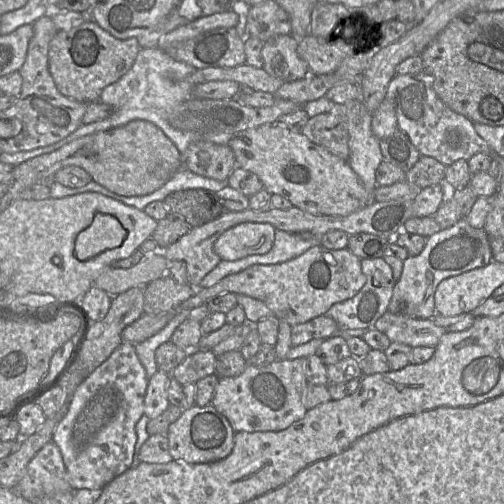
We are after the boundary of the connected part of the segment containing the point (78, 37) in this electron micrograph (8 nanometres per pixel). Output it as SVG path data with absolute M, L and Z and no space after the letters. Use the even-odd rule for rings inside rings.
M84 21L68 31L58 31L48 48L48 68L58 90L66 97L91 103L108 85L117 82L132 67L140 45L136 38L120 40L94 21Z

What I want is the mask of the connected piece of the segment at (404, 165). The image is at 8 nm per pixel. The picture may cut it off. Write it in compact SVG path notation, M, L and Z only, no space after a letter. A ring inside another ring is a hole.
M400 129L392 135L379 140L383 160L407 172L420 159L421 154Z

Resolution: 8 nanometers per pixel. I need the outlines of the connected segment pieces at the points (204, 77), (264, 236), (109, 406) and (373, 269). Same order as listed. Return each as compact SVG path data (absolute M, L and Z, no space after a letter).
M246 63L235 67L209 67L196 69L189 76L193 85L209 81L231 80L254 91L275 93L284 82L270 76L263 68L255 68Z
M246 222L226 230L215 242L214 251L225 261L267 254L273 247L276 229L269 223Z
M123 341L76 388L67 412L56 426L52 438L61 451L68 482L73 489L103 489L131 467L137 441L135 427L144 414L147 385L146 370L137 356L135 345Z
M382 258L362 259L361 269L367 278L363 288L353 298L332 305L325 314L337 322L341 331L341 334L337 336L345 339L362 338L369 329L375 329L376 321L388 311L396 283L392 268Z

